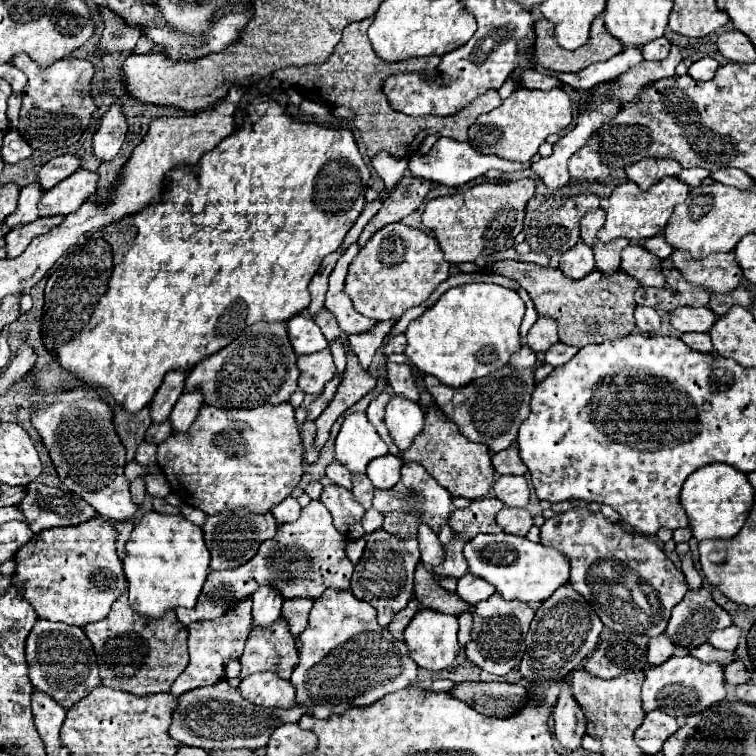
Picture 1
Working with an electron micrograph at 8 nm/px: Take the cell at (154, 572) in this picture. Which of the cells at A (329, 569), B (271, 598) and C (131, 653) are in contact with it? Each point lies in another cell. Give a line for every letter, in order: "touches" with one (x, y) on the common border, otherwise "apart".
A: touches (197, 596)
B: apart
C: touches (140, 613)

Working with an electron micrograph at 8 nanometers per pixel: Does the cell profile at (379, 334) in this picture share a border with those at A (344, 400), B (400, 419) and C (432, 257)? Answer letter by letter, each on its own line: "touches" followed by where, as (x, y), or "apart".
A: touches (357, 358)
B: apart
C: touches (386, 319)

